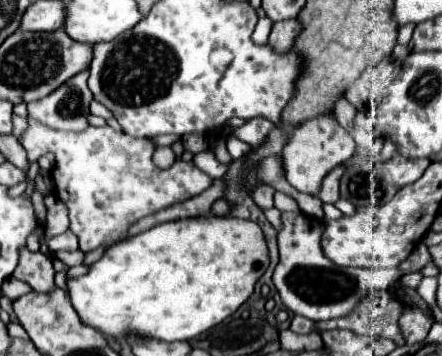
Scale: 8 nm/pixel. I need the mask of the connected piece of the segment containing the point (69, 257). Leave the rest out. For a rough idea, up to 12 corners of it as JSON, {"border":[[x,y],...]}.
{"border":[[79,249],[50,252],[47,256],[61,260],[69,267],[81,265],[84,253]]}

